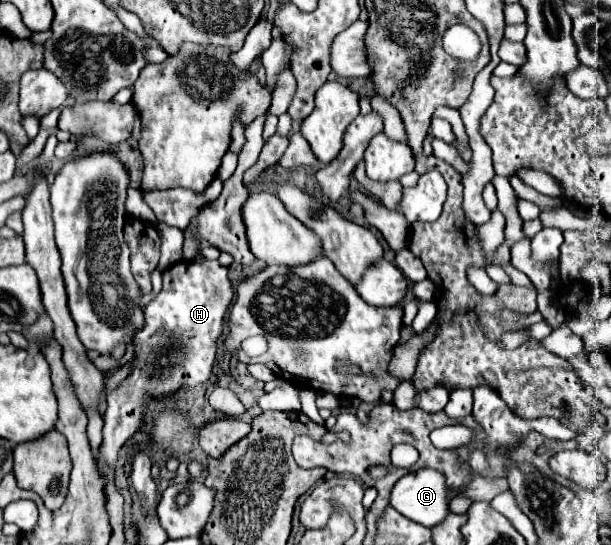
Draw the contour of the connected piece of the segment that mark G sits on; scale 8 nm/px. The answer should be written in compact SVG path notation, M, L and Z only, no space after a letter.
M419 469L401 477L391 491L391 507L431 529L449 515L445 477L437 469Z

